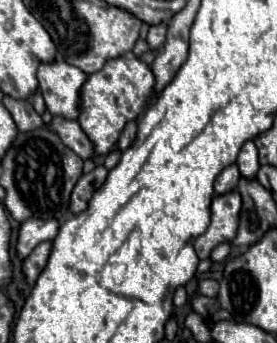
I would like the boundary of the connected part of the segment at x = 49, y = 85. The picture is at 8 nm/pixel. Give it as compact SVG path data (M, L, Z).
M64 60L40 64L38 82L48 112L52 116L66 116L66 120L78 120L80 90L86 78L88 76L80 68L74 68Z

